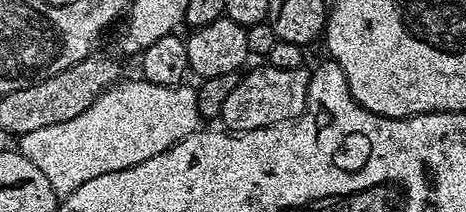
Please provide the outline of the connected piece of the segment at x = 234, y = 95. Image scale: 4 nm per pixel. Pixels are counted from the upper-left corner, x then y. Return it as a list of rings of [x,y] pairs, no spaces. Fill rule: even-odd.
[[[266,63],[260,65],[260,69],[255,69],[252,73],[244,72],[237,87],[233,87],[231,94],[225,98],[221,121],[227,124],[224,126],[232,133],[244,133],[261,127],[279,125],[282,121],[294,121],[305,111],[310,72],[306,68],[281,71]]]

